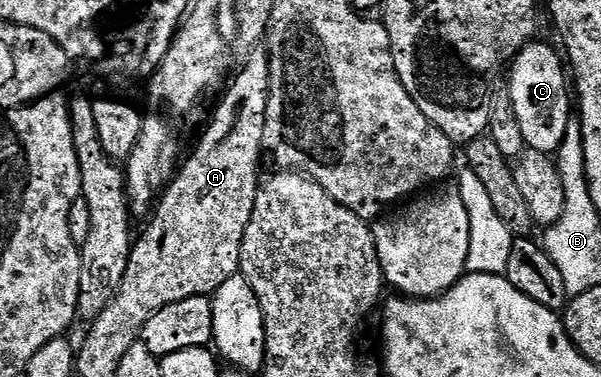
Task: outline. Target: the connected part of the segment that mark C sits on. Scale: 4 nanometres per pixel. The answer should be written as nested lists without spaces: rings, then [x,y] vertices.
[[[529,41],[519,47],[520,55],[513,60],[512,76],[510,75],[507,81],[512,93],[514,112],[517,113],[527,149],[540,150],[551,155],[560,149],[574,106],[573,103],[572,106],[568,103],[570,78],[566,73],[566,62],[561,51],[556,51],[544,42],[536,41]]]

